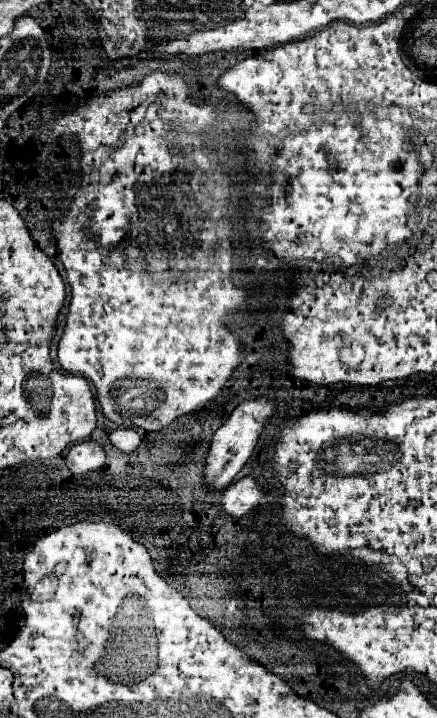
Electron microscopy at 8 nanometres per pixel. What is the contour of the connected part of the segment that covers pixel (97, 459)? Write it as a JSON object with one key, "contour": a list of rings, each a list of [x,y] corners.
{"contour":[[[87,440],[87,442],[79,442],[79,444],[71,446],[65,460],[67,460],[67,468],[73,474],[93,472],[105,464],[105,452],[97,442]]]}

